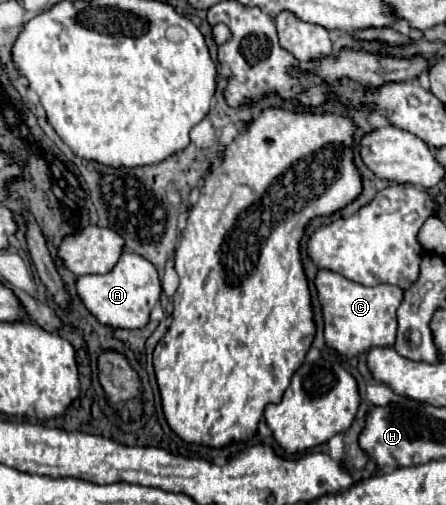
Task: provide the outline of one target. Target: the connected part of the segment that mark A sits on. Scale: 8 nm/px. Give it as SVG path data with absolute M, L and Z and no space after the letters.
M127 253L119 257L119 263L105 275L81 275L75 283L77 295L87 307L87 311L107 327L121 329L139 329L149 321L149 311L159 303L161 283L157 269L137 253Z

